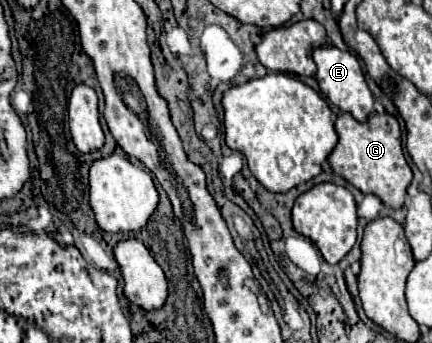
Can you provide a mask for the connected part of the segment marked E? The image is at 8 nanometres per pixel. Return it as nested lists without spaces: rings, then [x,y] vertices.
[[[325,45],[325,47],[317,47],[313,51],[313,61],[317,65],[317,73],[315,73],[315,79],[319,83],[319,89],[321,93],[335,105],[339,107],[341,111],[347,111],[351,113],[357,121],[365,121],[367,115],[373,111],[373,95],[365,83],[365,77],[363,77],[363,69],[361,69],[361,63],[359,59],[349,53],[349,51],[341,51],[333,45]]]

